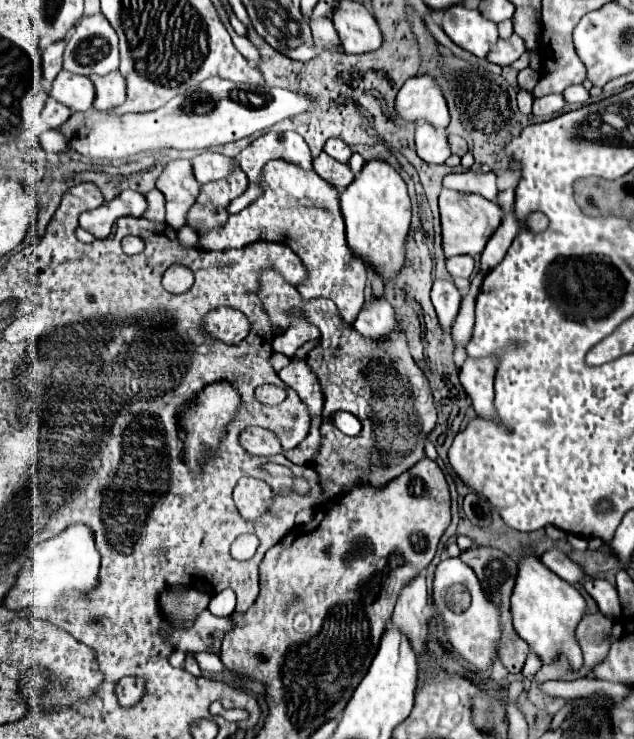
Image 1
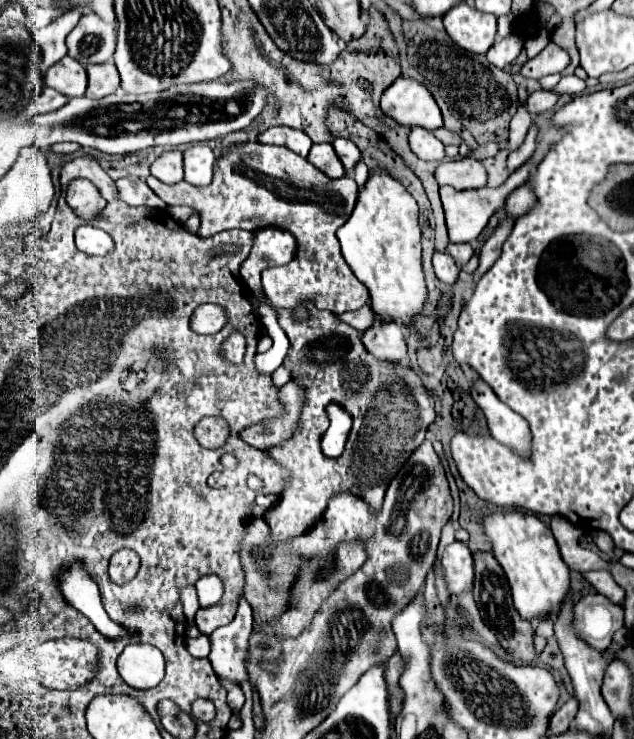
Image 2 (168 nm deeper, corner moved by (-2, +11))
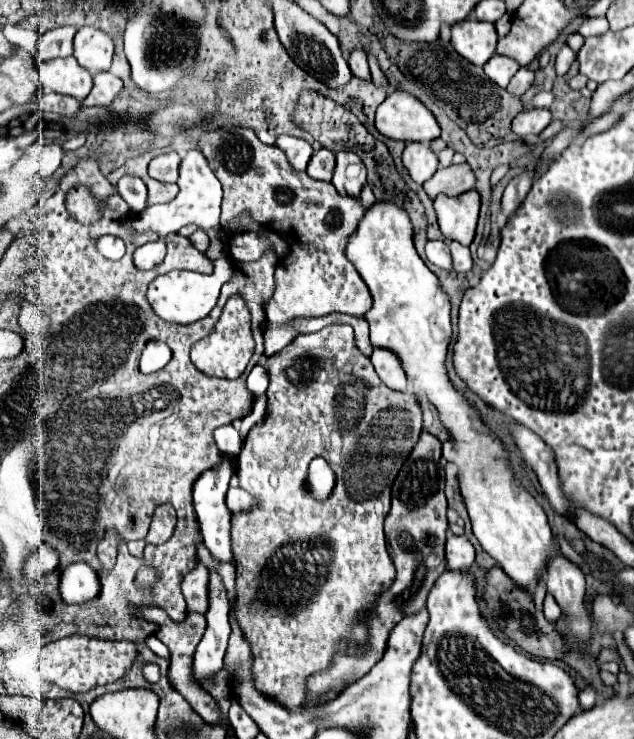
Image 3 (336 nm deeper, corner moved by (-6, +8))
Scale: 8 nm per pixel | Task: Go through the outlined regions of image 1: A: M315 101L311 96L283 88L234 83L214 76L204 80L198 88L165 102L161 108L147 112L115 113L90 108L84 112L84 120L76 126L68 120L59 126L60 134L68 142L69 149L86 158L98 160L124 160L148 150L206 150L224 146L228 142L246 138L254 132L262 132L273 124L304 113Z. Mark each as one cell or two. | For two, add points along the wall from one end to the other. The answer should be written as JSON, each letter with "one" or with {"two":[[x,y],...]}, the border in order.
{"A":"one"}

